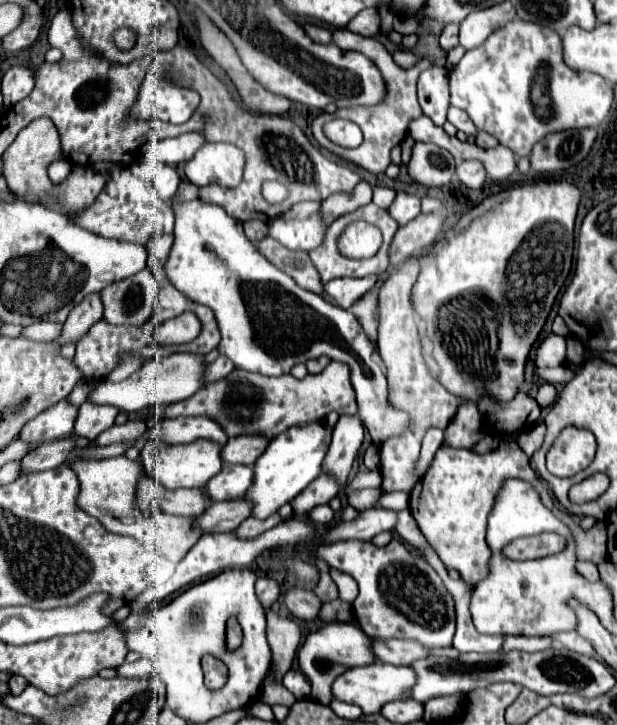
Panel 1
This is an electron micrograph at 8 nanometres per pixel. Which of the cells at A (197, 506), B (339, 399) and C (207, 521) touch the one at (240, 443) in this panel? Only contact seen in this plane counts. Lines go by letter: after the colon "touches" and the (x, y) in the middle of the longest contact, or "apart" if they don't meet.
A: apart
B: touches (252, 434)
C: apart

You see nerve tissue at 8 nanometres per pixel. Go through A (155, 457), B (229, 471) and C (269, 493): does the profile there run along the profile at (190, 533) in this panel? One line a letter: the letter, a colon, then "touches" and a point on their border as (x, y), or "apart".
A: touches (142, 466)
B: apart
C: apart

